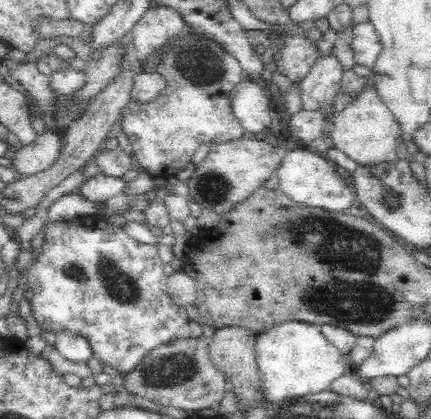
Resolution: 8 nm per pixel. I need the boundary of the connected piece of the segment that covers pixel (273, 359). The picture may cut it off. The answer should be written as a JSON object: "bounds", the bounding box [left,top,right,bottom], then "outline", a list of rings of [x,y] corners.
{"bounds":[256,321,351,402],"outline":[[[289,321],[274,326],[270,331],[256,337],[256,362],[261,372],[264,391],[268,402],[286,401],[287,399],[304,397],[313,393],[330,390],[330,386],[341,375],[351,369],[350,361],[333,344],[324,337],[317,325],[303,321]]]}

